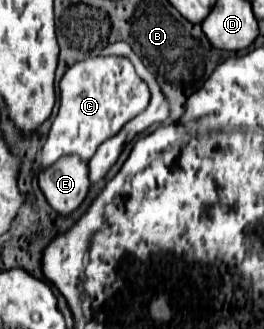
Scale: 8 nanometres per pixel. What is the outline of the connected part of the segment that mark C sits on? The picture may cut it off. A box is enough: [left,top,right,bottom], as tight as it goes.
[42,56,148,168]

